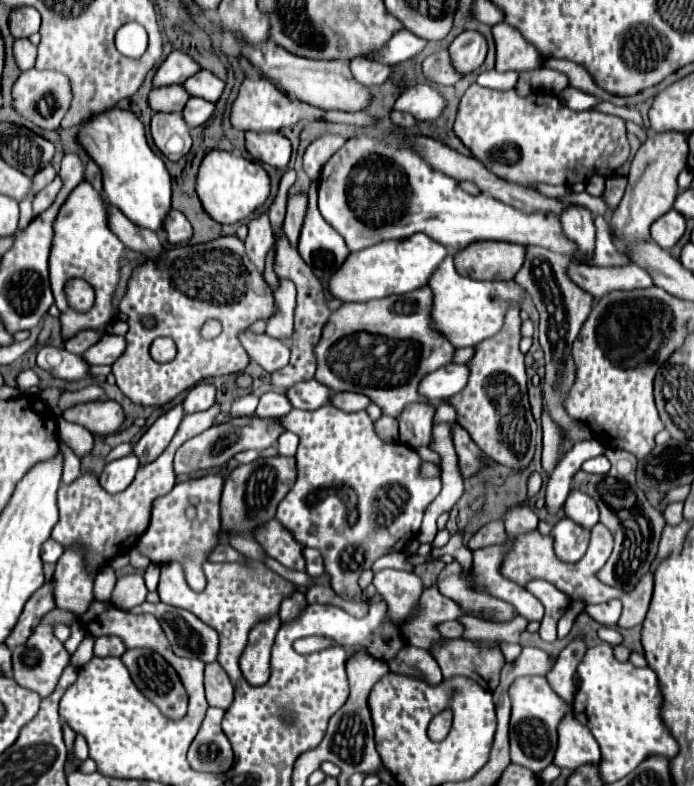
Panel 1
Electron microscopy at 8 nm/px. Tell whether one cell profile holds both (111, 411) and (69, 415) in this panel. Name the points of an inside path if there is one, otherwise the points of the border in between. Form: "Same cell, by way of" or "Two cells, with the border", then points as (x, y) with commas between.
Same cell, by way of (86, 407)

